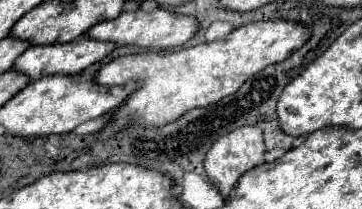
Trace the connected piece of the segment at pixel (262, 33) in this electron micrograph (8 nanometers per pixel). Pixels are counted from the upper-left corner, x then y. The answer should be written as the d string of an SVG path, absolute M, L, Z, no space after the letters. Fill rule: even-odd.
M255 21L235 29L227 39L199 43L179 51L147 51L117 57L103 65L95 79L105 87L125 85L131 79L139 81L141 87L129 95L123 107L119 107L119 113L131 117L131 123L139 123L139 127L159 127L177 121L185 111L213 105L223 97L233 95L249 77L267 65L281 63L301 49L309 37L311 31L295 21Z

